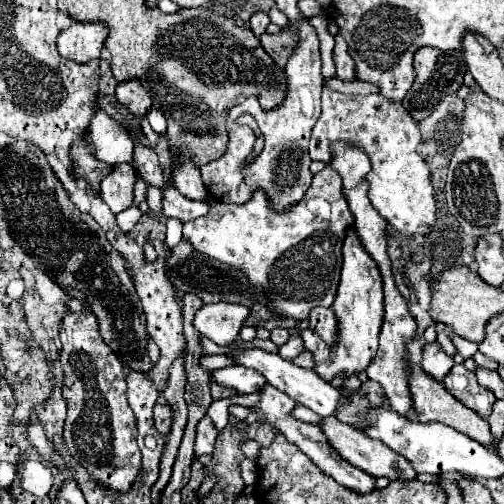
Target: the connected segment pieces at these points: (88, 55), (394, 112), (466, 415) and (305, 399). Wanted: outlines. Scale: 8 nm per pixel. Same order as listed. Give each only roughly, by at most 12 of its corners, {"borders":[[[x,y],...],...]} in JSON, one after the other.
{"borders":[[[74,21],[58,35],[60,57],[88,63],[100,57],[108,29]],[[322,91],[310,159],[346,139],[372,161],[368,197],[390,229],[438,221],[420,129],[380,95]],[[410,367],[418,421],[442,421],[498,453],[486,419]],[[232,347],[236,365],[320,417],[334,415],[340,391],[314,371],[258,347]]]}

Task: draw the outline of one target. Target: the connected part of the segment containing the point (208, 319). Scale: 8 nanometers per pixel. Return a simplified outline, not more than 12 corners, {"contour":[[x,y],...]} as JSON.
{"contour":[[204,305],[194,327],[218,345],[230,345],[248,307]]}

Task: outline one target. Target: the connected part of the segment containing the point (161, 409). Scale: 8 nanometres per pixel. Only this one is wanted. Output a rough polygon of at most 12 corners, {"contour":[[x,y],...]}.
{"contour":[[158,403],[154,409],[154,427],[166,435],[172,423],[170,407]]}

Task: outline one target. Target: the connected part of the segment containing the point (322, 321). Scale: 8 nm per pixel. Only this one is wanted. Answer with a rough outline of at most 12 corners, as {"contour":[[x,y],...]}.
{"contour":[[316,307],[308,317],[312,329],[330,346],[338,335],[332,307]]}

